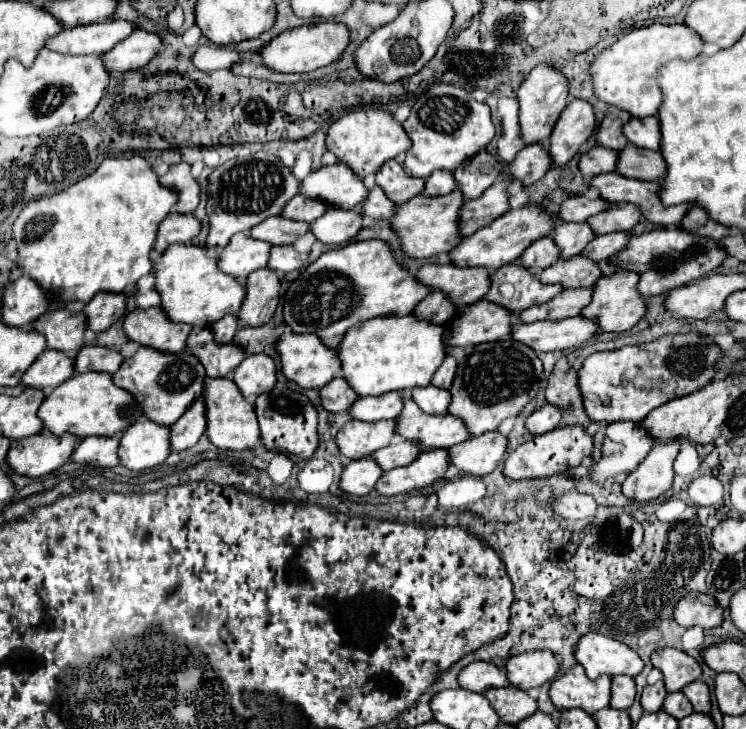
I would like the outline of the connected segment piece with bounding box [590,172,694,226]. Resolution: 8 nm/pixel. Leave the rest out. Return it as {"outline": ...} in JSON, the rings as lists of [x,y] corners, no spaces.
{"outline":[[[618,172],[602,174],[590,180],[590,186],[600,188],[602,198],[608,202],[632,202],[642,208],[642,216],[648,222],[660,226],[678,226],[690,206],[694,204],[678,204],[678,206],[664,206],[660,200],[660,182],[644,182],[626,178]]]}

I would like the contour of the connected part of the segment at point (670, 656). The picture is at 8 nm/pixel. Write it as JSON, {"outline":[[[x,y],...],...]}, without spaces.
{"outline":[[[662,648],[662,650],[656,650],[650,656],[650,660],[652,660],[652,666],[662,672],[666,692],[678,692],[686,684],[698,680],[702,674],[698,662],[682,650]]]}

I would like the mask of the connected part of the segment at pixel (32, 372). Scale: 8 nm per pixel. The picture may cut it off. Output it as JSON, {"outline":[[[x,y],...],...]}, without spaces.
{"outline":[[[44,350],[38,360],[26,370],[22,384],[38,390],[52,390],[74,376],[74,358],[58,350]]]}

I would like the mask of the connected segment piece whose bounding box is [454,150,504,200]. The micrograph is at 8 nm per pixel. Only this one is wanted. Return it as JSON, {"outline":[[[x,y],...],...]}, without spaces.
{"outline":[[[482,150],[478,152],[478,156],[460,164],[460,168],[454,170],[454,178],[464,198],[470,200],[482,196],[484,190],[490,188],[494,180],[502,174],[502,168],[504,168],[502,162],[498,162],[490,152]]]}

